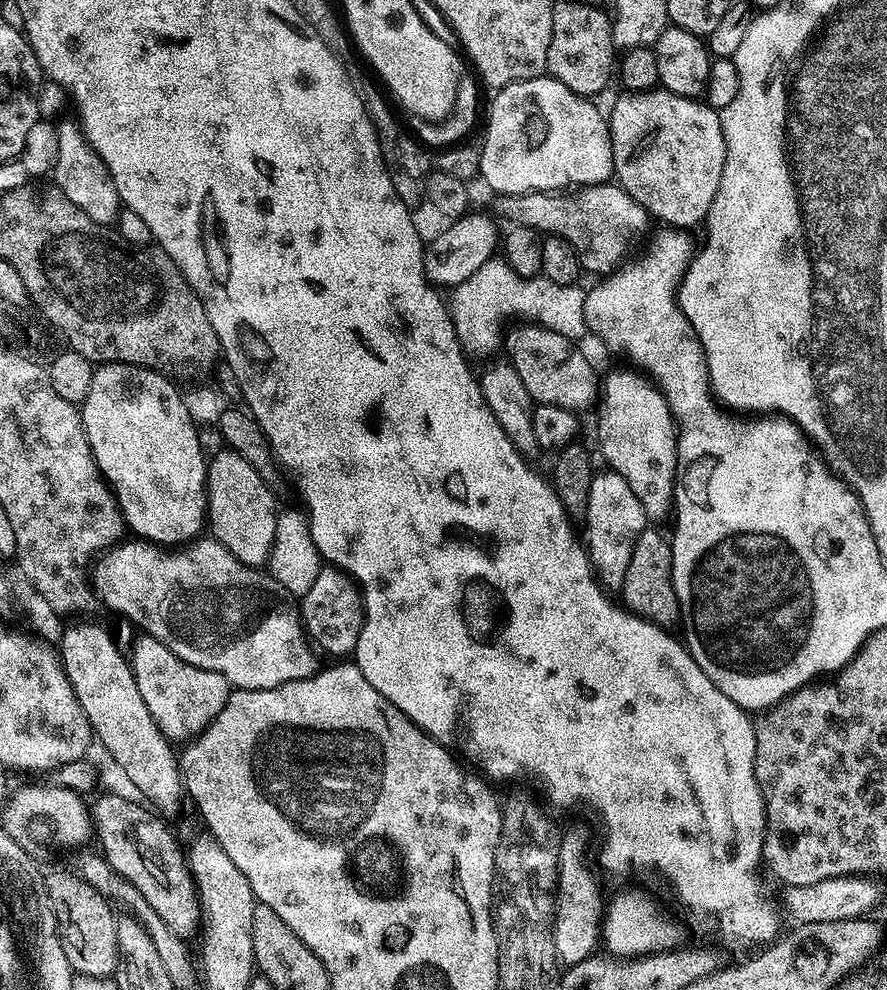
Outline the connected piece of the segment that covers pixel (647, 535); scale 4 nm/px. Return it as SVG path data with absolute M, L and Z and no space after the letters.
M645 527L644 533L634 542L634 554L630 554L630 566L622 589L622 604L627 611L652 624L672 626L668 624L675 625L680 618L680 600L672 585L672 545L667 535L652 528L655 527Z

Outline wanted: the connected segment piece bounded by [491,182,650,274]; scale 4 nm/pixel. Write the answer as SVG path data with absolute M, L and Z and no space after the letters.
M616 182L589 184L571 194L530 191L509 196L500 194L495 199L491 211L497 217L500 215L502 219L509 220L509 225L532 228L538 234L560 236L570 242L585 273L611 273L625 259L624 251L631 246L632 240L649 231L648 211L637 202L633 193Z

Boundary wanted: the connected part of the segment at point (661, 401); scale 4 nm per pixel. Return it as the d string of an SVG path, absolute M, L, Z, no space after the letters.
M637 371L612 372L602 380L602 399L599 401L600 417L596 420L596 444L605 455L608 468L617 472L634 490L634 498L642 504L649 521L669 519L674 508L674 485L676 483L676 437L677 425L672 412L659 388Z

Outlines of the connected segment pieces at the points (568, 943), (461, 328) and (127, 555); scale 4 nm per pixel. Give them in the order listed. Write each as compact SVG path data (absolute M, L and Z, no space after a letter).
M588 828L563 829L560 836L560 853L558 854L558 878L556 879L556 918L552 922L552 937L556 943L556 954L561 965L567 966L582 962L587 956L597 951L602 934L602 917L606 911L606 896L600 893L600 880L588 861L588 839L592 832Z
M491 258L478 271L470 274L466 282L457 284L451 293L450 311L452 321L456 327L456 336L460 339L460 347L465 353L473 352L476 356L488 356L496 347L501 347L502 333L505 331L504 323L517 316L520 322L535 322L541 328L548 328L554 334L562 334L567 340L579 341L580 335L585 335L584 327L584 297L585 289L571 284L555 284L545 278L543 274L539 276L519 276L514 269L508 265L508 261L503 258Z
M200 538L181 550L167 550L147 540L131 539L110 548L96 562L96 570L93 569L90 576L98 598L100 596L112 611L144 628L140 630L165 644L182 662L222 674L233 689L277 688L291 680L317 675L317 653L302 627L300 610L292 593L265 578L252 596L248 596L248 565L238 562L217 540Z

